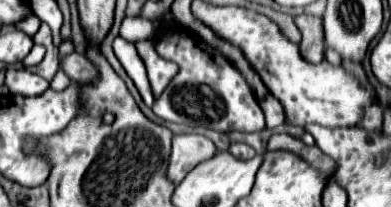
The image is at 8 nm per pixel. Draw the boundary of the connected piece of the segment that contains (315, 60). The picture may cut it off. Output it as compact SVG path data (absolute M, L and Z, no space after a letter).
M297 16L295 24L303 34L301 56L311 64L319 64L323 60L323 50L325 50L321 20L315 16Z

